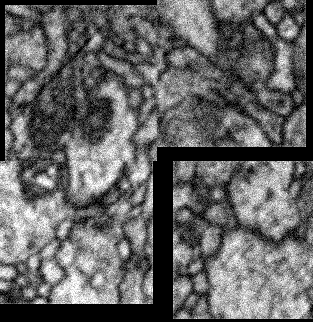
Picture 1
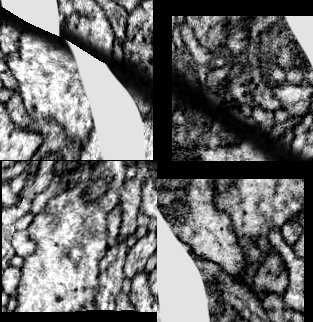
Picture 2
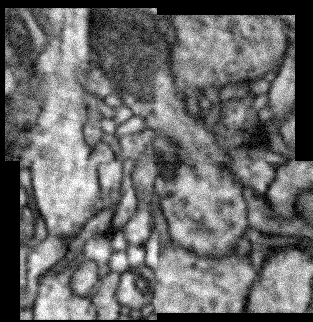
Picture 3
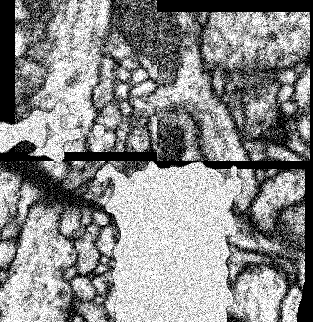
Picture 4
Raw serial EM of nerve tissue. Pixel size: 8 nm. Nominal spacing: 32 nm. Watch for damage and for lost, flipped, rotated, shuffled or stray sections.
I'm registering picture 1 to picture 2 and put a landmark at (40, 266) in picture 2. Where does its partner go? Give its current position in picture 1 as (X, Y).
(66, 296)

